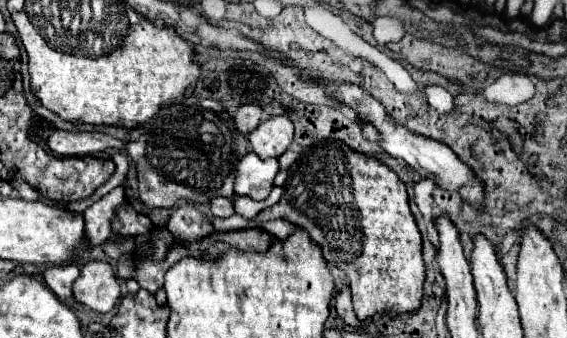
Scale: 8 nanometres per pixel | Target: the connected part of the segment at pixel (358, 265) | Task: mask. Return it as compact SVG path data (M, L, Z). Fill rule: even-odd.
M321 141L307 147L297 161L295 175L289 175L283 185L281 201L257 215L259 227L271 219L287 219L305 229L317 245L321 245L327 263L345 271L351 291L355 313L361 321L375 315L403 315L421 307L425 265L421 257L421 235L407 203L405 183L383 165L379 159L357 153L341 141Z

